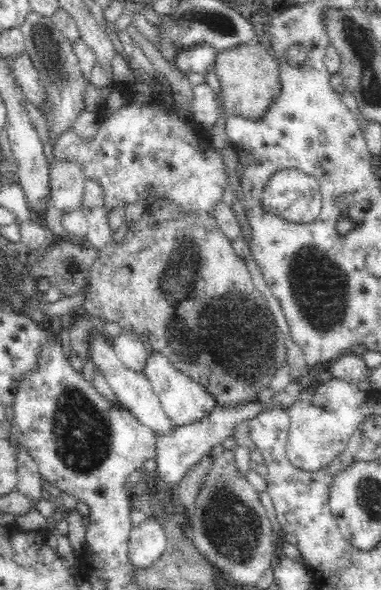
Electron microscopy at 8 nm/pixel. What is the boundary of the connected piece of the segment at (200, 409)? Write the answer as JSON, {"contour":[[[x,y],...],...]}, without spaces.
{"contour":[[[153,352],[143,372],[149,380],[154,394],[158,397],[167,419],[178,427],[179,431],[188,424],[193,424],[208,416],[217,404],[216,397],[207,388],[192,380],[187,374],[179,372],[162,354]]]}

